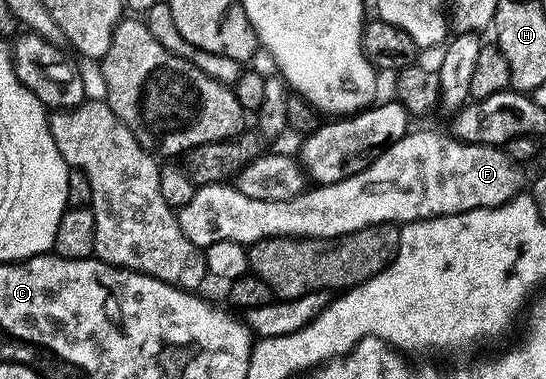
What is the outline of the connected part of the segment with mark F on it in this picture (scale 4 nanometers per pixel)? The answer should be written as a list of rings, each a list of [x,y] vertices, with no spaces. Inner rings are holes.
[[[416,129],[407,131],[396,143],[387,145],[364,171],[340,179],[340,183],[307,188],[298,197],[285,199],[284,202],[252,199],[230,183],[199,185],[187,205],[177,210],[180,231],[184,231],[193,245],[199,247],[225,241],[235,241],[249,247],[269,237],[339,237],[369,225],[427,221],[433,217],[447,217],[473,209],[491,209],[505,205],[523,192],[518,165],[506,154],[505,148],[496,145],[466,145],[445,132],[442,134],[433,133],[430,129]]]

